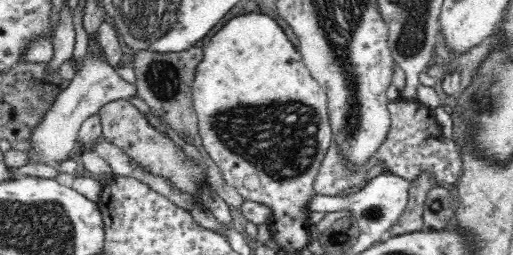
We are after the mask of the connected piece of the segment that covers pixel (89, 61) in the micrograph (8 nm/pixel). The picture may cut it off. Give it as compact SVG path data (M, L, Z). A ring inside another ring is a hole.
M99 32L88 34L89 50L83 60L81 69L74 73L69 87L61 95L57 95L57 101L53 107L45 113L43 121L33 129L33 153L29 153L35 163L50 164L65 161L74 148L75 140L81 124L110 101L118 99L129 100L136 97L134 84L126 82L117 74L117 67L109 64L109 60L103 56L101 44L99 44Z

